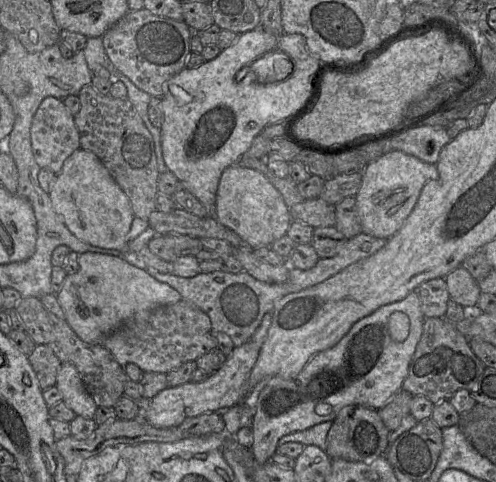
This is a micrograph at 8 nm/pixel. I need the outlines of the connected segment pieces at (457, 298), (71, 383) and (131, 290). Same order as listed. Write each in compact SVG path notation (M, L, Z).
M458 267L445 277L450 300L462 307L475 307L477 305L480 288L478 282L463 267Z
M68 362L61 363L55 387L62 395L62 401L75 415L93 419L97 405L86 391L76 367Z
M95 252L79 255L79 269L67 275L57 300L65 319L77 336L89 344L102 344L115 330L132 323L141 312L175 304L181 295L166 283L159 282L146 271L120 257Z

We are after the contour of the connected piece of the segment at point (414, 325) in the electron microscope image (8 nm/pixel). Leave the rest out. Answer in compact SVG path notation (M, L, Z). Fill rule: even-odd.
M417 290L404 299L383 305L368 316L355 322L343 338L333 347L314 355L302 371L294 378L283 379L278 376L262 381L252 390L248 399L252 400L254 417L252 422L253 442L250 447L256 461L260 464L271 462L279 447L278 441L285 435L309 429L326 421L333 421L339 411L349 405L362 405L379 410L390 398L402 390L409 372L409 365L423 333L425 316ZM395 312L406 314L410 321L409 335L403 342L394 341L389 334L389 319Z

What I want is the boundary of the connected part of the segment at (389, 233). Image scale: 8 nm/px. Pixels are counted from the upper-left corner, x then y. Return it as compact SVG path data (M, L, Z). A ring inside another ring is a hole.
M398 150L367 163L362 174L361 186L355 195L362 232L382 239L389 239L400 230L414 209L424 185L439 177L436 164Z

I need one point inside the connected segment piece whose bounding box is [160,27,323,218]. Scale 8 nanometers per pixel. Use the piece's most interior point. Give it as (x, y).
(210, 118)

